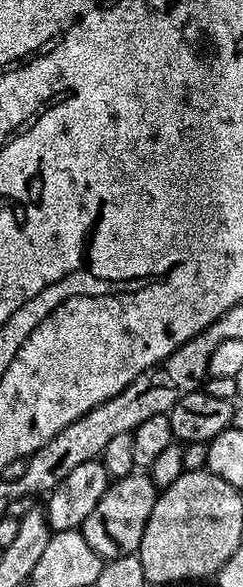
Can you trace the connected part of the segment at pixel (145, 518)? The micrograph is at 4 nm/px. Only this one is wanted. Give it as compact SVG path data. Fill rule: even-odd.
M139 469L108 482L101 501L97 501L93 513L85 517L81 528L93 553L97 553L105 561L136 554L141 545L141 537L145 537L145 525L149 525L153 505L159 500L159 493L160 488L155 486L150 474Z

